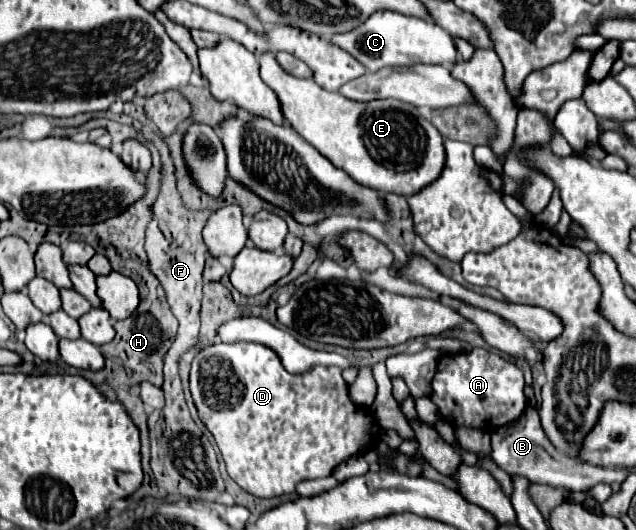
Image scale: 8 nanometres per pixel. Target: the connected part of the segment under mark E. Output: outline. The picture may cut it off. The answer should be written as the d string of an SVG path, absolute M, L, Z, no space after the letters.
M263 52L259 64L261 78L277 94L285 120L359 184L411 196L439 178L445 166L443 138L413 104L401 100L355 102L339 92L327 92L315 80L301 80L285 72L273 52Z

